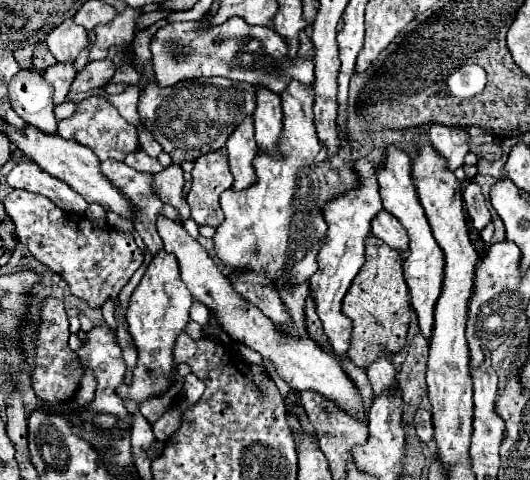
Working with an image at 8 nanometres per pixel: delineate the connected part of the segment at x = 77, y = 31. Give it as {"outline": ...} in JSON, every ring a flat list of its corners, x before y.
{"outline":[[68,19,46,37,46,45,50,53,56,57,56,61,76,59,82,47,88,45,88,31,76,25,72,19]]}

